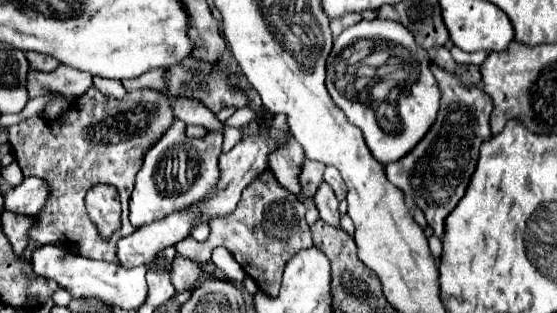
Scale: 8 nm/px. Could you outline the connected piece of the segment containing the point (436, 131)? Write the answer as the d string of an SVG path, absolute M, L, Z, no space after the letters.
M431 65L431 71L439 81L439 89L443 93L437 123L429 129L423 141L419 141L411 155L405 155L397 163L387 163L385 173L393 185L397 185L417 203L417 207L425 213L427 223L433 227L435 235L443 239L445 219L465 195L469 177L477 165L481 143L491 137L493 101L489 99L489 95L485 95L485 91L477 87L461 87L457 77L435 65Z

